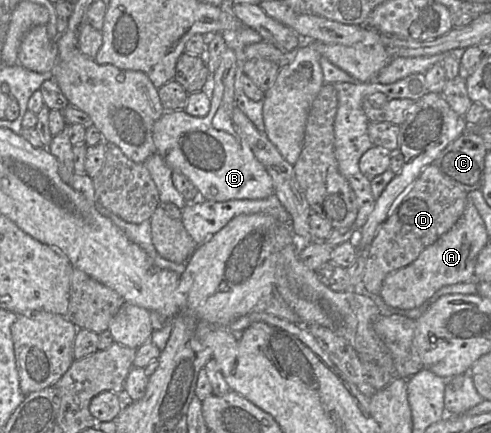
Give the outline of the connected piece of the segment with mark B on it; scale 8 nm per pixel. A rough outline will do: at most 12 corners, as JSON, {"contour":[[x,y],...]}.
{"contour":[[235,52],[204,117],[164,111],[156,152],[200,199],[264,199],[271,176],[233,122]]}

